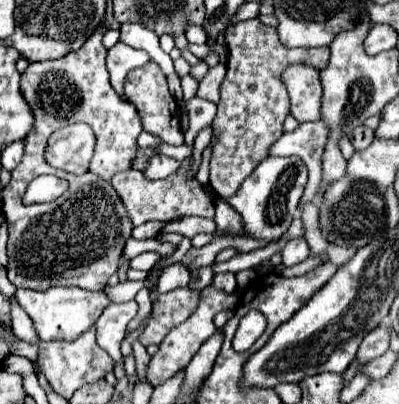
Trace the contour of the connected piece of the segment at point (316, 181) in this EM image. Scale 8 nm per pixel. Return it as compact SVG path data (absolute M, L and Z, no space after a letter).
M307 122L299 124L297 130L285 132L269 150L269 156L299 156L309 168L309 184L300 199L299 208L303 211L303 204L313 200L317 190L321 188L321 156L327 144L327 124Z

